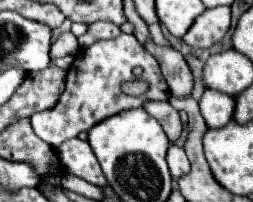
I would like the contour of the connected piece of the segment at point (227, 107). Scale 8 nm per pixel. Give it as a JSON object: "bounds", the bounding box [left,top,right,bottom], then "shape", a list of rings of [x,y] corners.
{"bounds":[199,90,235,128],"shape":[[[205,90],[199,102],[199,108],[201,108],[201,116],[207,128],[223,128],[233,118],[235,98],[223,96],[221,92]]]}

